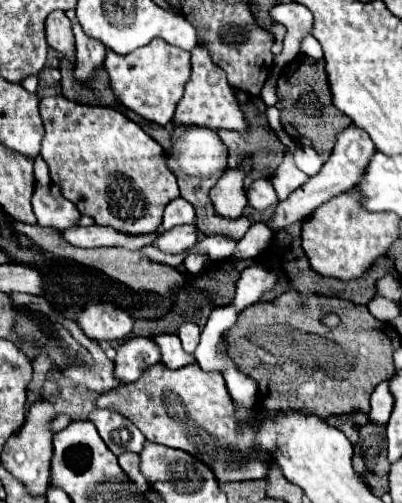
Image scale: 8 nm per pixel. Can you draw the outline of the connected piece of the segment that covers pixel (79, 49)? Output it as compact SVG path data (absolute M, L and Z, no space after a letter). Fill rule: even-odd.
M74 24L74 38L76 38L76 58L74 58L74 78L80 84L86 84L92 76L94 70L102 66L106 48L94 38L88 38L80 24Z

